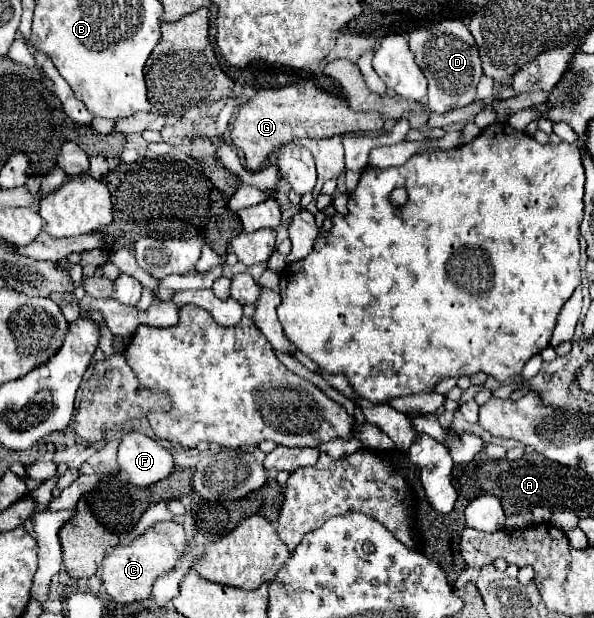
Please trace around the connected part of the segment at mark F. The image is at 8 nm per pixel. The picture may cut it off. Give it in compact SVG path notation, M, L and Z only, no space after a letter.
M129 432L119 446L119 466L129 476L129 482L145 488L167 478L175 460L171 452L141 432Z

